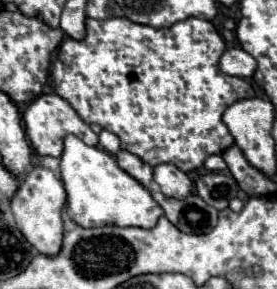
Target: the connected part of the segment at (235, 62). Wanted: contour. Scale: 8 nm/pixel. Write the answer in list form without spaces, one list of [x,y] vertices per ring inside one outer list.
[[[231,48],[231,50],[223,52],[223,56],[219,60],[219,68],[221,68],[221,72],[225,72],[229,76],[251,78],[257,70],[257,62],[243,48]]]

